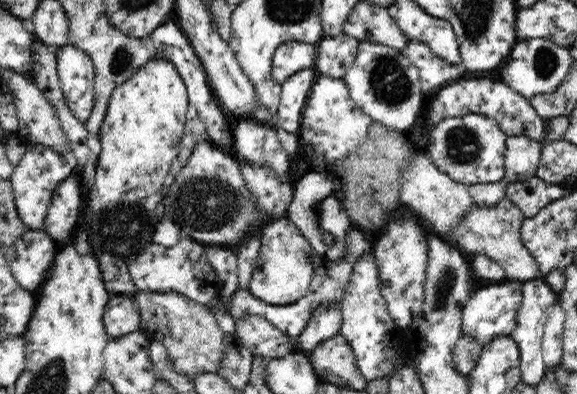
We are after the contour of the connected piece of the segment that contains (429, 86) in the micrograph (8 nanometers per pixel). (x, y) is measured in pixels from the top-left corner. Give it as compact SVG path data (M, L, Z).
M408 40L402 50L418 69L422 93L427 97L431 90L450 86L462 78L462 67L436 56L427 44Z

